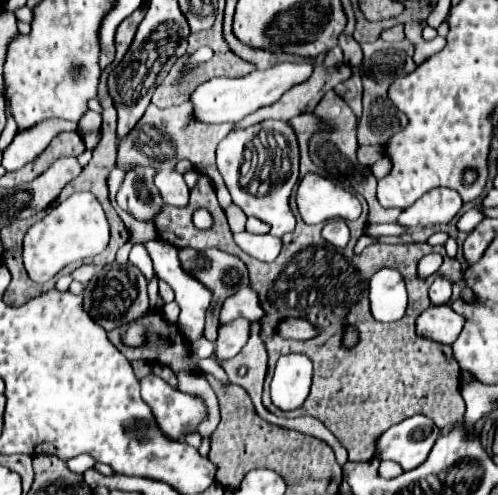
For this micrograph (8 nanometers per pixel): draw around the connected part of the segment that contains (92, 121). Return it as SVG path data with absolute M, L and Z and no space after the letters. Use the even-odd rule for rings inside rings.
M88 110L79 122L79 134L83 137L91 132L99 131L101 128L102 117L99 113Z

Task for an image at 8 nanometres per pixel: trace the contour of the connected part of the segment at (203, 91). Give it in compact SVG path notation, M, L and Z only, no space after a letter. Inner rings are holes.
M281 62L267 70L253 70L251 74L241 76L241 78L211 78L211 80L203 82L201 86L197 86L197 90L191 96L191 102L195 106L195 118L205 124L239 122L247 114L277 102L293 86L309 80L311 70L313 70L313 66L309 62L301 62L301 64Z

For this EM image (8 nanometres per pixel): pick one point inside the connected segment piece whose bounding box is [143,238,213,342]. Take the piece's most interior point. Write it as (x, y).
(194, 299)

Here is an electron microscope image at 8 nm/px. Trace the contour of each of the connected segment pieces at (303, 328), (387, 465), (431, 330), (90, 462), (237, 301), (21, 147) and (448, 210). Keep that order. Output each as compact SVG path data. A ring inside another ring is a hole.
M287 318L283 320L283 324L279 324L279 334L295 340L309 340L309 338L315 338L319 332L305 318Z
M387 460L387 462L381 462L379 470L381 470L381 476L387 476L387 478L399 476L401 475L401 472L403 472L402 467L398 463L391 460Z
M429 306L417 318L417 334L431 338L441 344L453 344L461 334L465 318L457 314L451 306Z
M81 454L75 458L67 460L65 463L71 471L82 474L89 469L93 469L96 461L87 454Z
M245 288L225 300L225 306L221 308L219 318L221 318L221 324L225 324L235 318L249 318L251 322L255 322L255 320L261 320L263 316L265 316L265 310L259 304L257 292L251 288Z
M41 122L41 126L35 126L33 130L25 130L25 134L17 134L15 140L9 144L9 148L3 152L3 168L5 170L19 170L25 164L29 164L33 158L37 158L41 152L39 148L45 150L45 146L57 136L57 132L69 132L78 129L77 122Z
M433 188L429 194L419 198L413 206L405 208L397 218L397 224L405 228L415 226L433 226L433 224L447 224L451 222L457 212L461 210L463 202L457 190L449 188Z

